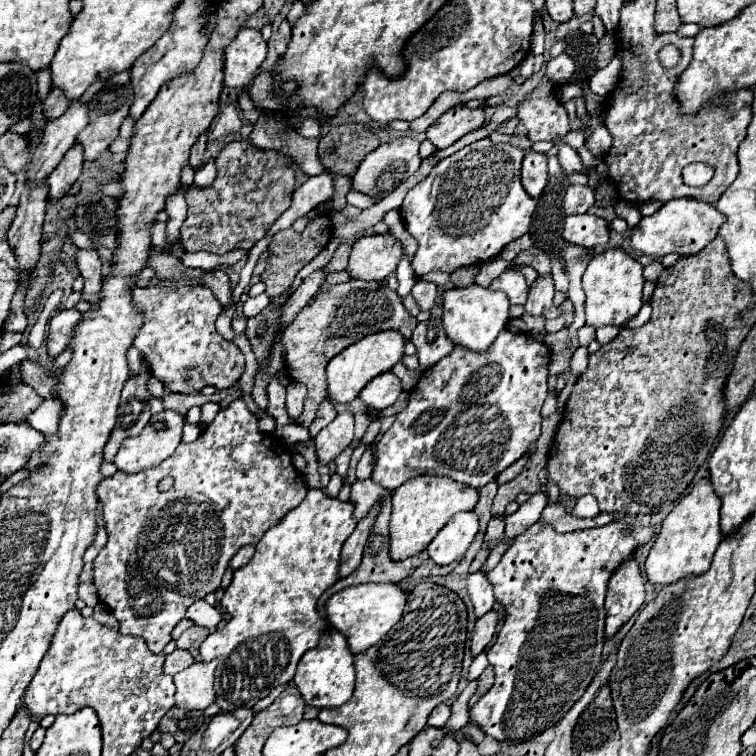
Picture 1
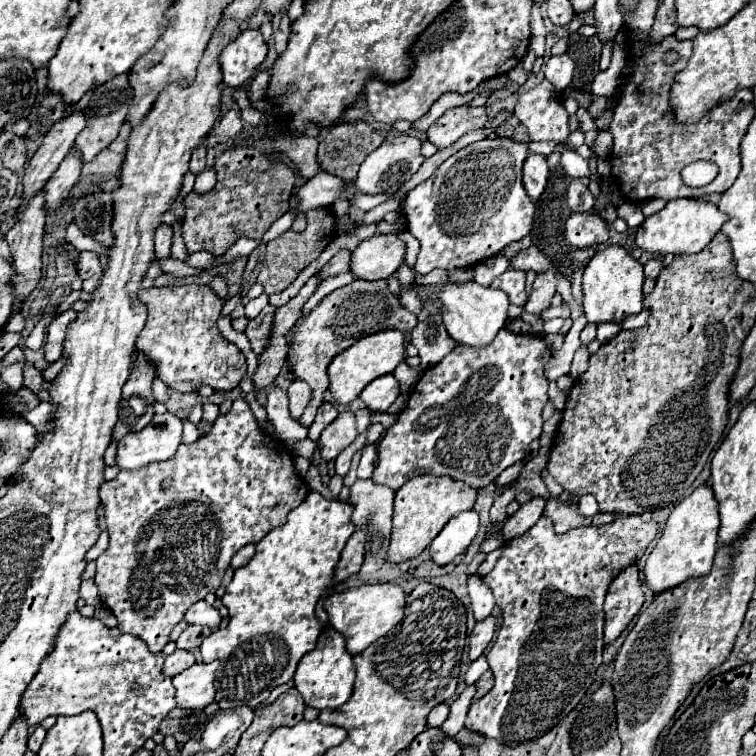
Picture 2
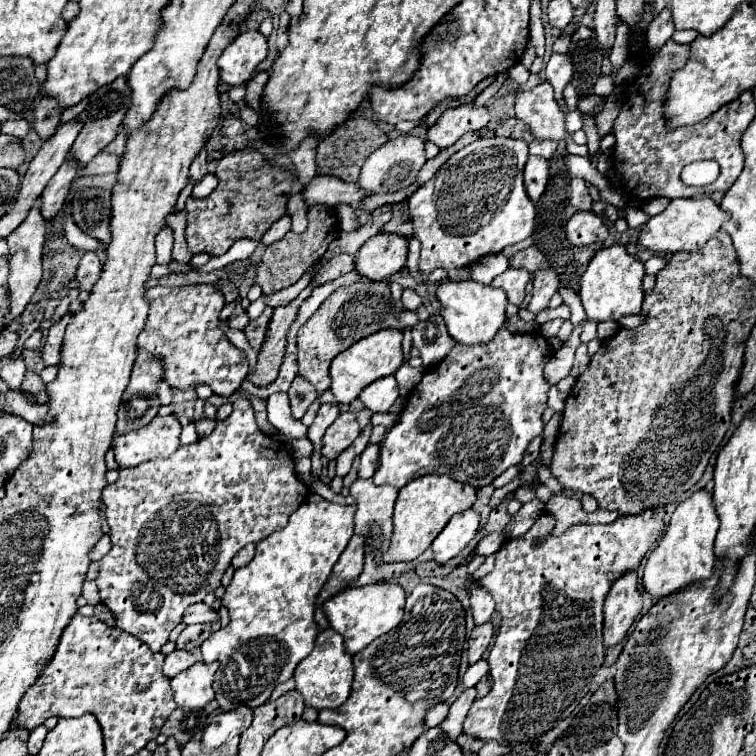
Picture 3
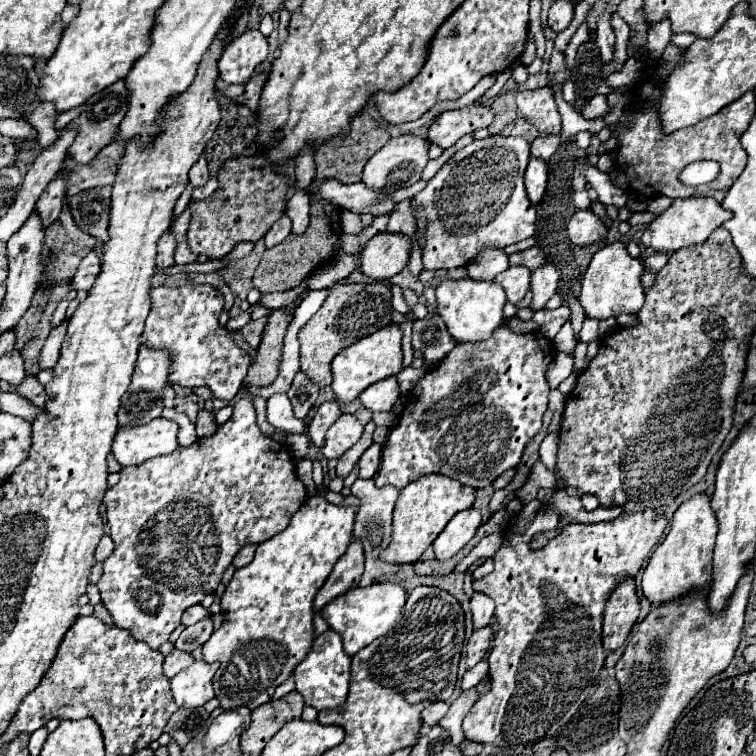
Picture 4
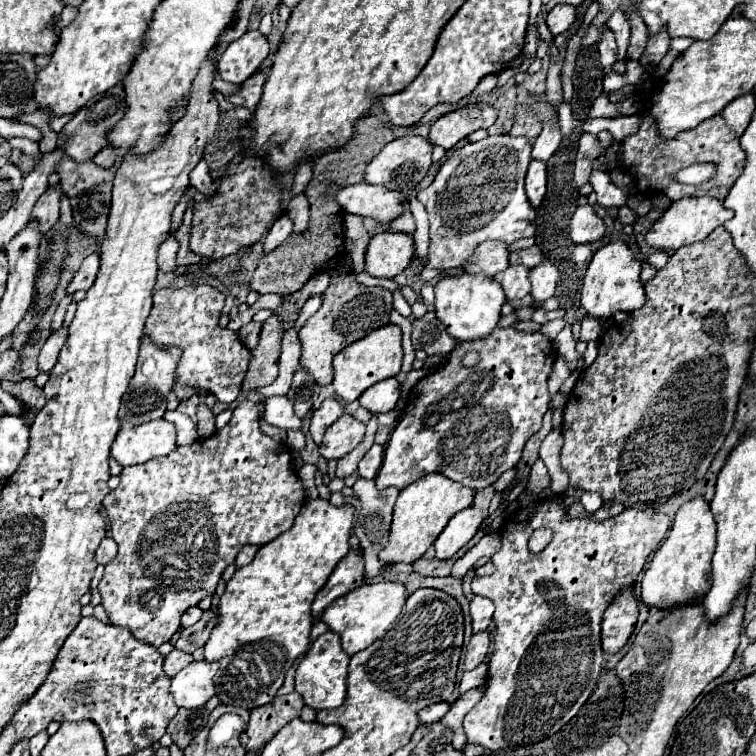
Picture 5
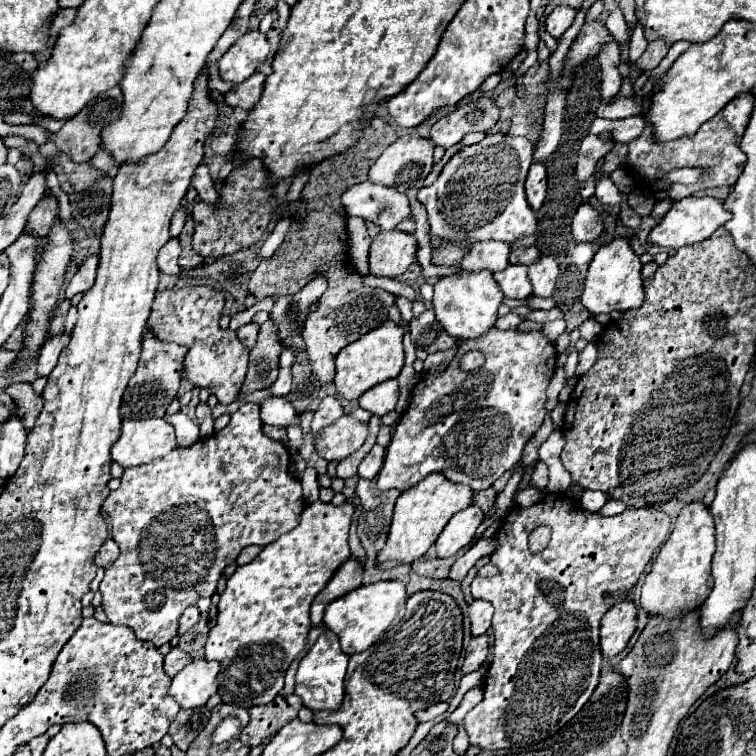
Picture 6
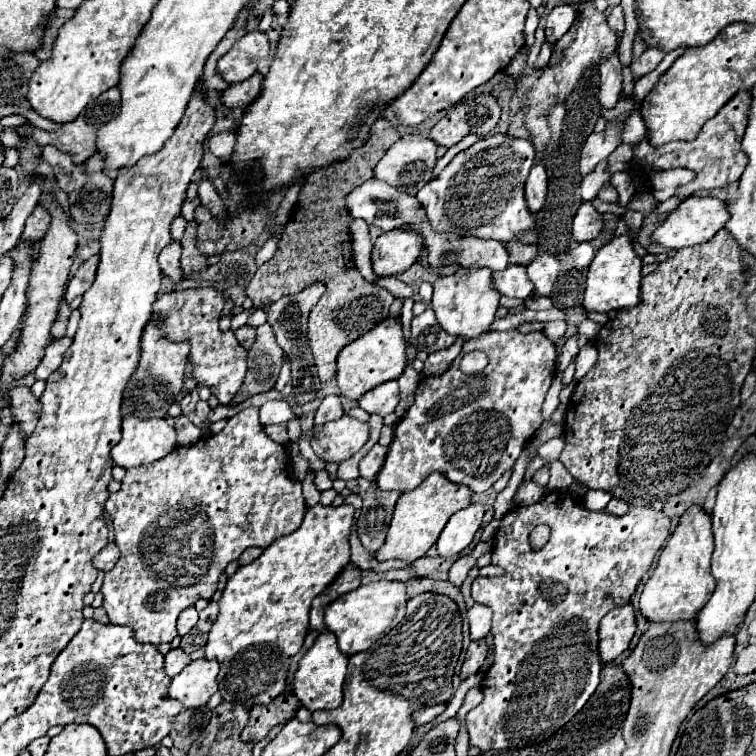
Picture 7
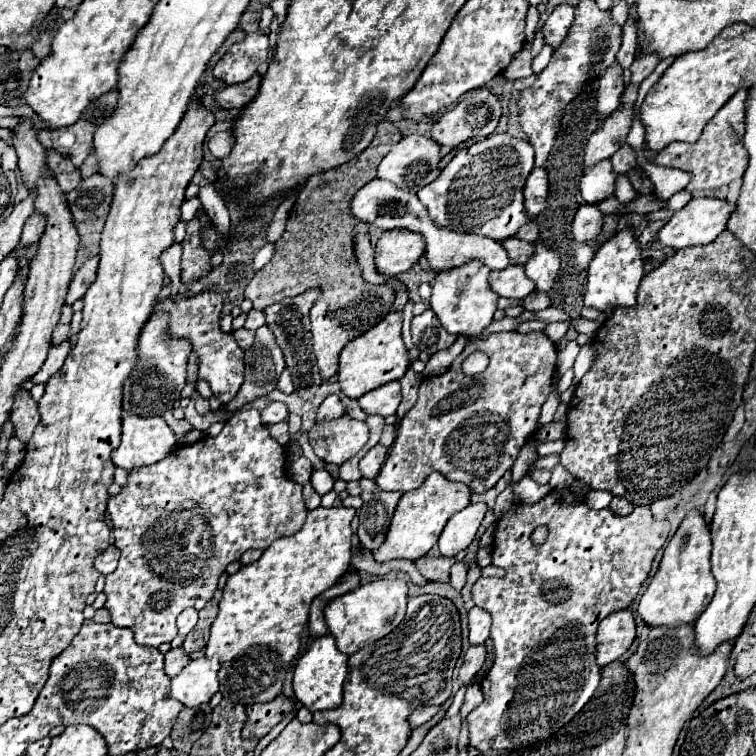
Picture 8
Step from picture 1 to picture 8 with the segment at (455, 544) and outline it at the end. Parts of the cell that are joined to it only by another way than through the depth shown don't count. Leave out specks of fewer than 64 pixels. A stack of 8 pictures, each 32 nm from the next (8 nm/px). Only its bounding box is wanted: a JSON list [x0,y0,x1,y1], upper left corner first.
[438,502,488,556]

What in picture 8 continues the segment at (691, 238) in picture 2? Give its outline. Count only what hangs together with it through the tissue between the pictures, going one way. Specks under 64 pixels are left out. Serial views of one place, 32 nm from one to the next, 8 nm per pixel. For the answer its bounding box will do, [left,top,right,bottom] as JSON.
[658,198,734,248]

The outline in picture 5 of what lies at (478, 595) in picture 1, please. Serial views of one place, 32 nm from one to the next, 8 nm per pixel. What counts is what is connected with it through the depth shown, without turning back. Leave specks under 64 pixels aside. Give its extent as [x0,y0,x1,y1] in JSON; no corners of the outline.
[470,596,494,634]

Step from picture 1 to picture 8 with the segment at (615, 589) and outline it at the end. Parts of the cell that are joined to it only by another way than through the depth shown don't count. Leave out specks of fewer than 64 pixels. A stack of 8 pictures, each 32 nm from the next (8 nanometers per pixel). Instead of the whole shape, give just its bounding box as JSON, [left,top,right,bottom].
[596,610,636,668]

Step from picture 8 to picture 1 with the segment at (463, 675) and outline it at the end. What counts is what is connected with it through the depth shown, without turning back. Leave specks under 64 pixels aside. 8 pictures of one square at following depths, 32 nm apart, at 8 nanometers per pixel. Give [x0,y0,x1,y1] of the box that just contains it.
[470,610,498,658]

